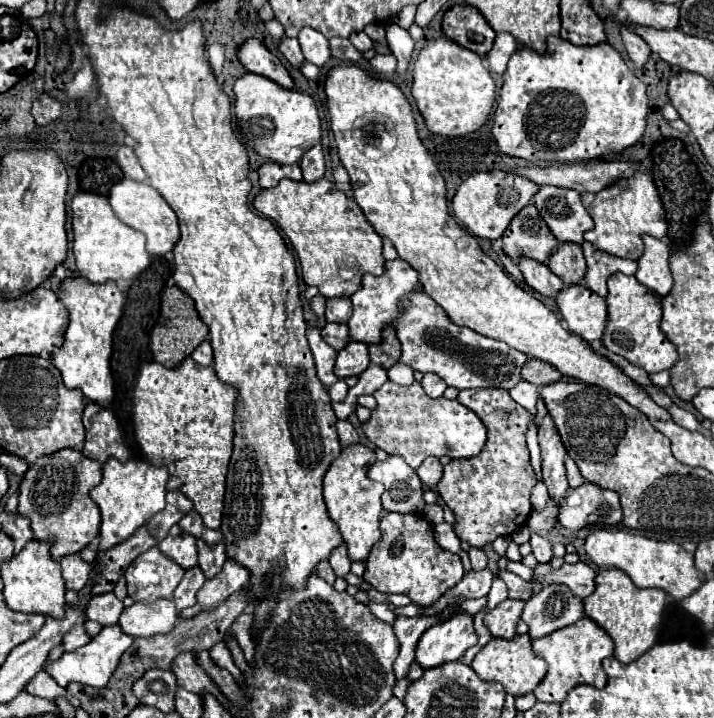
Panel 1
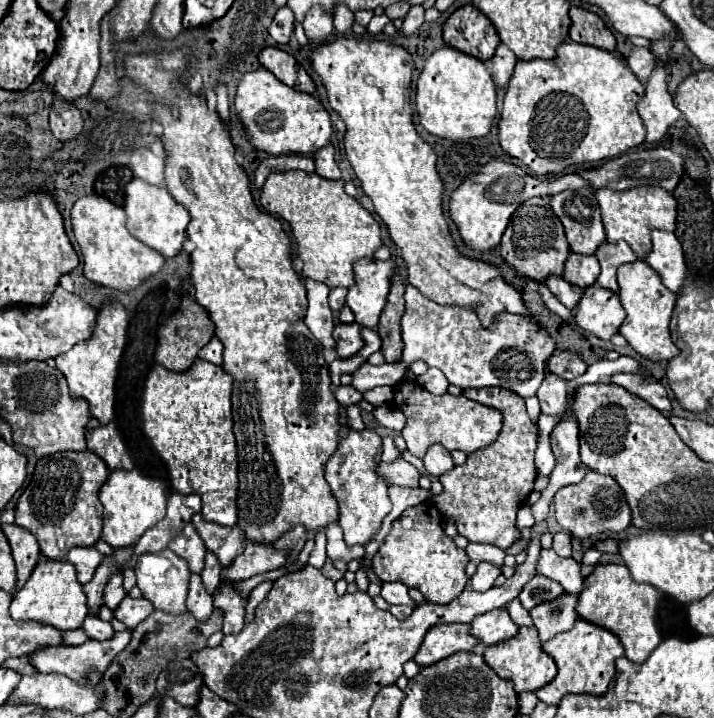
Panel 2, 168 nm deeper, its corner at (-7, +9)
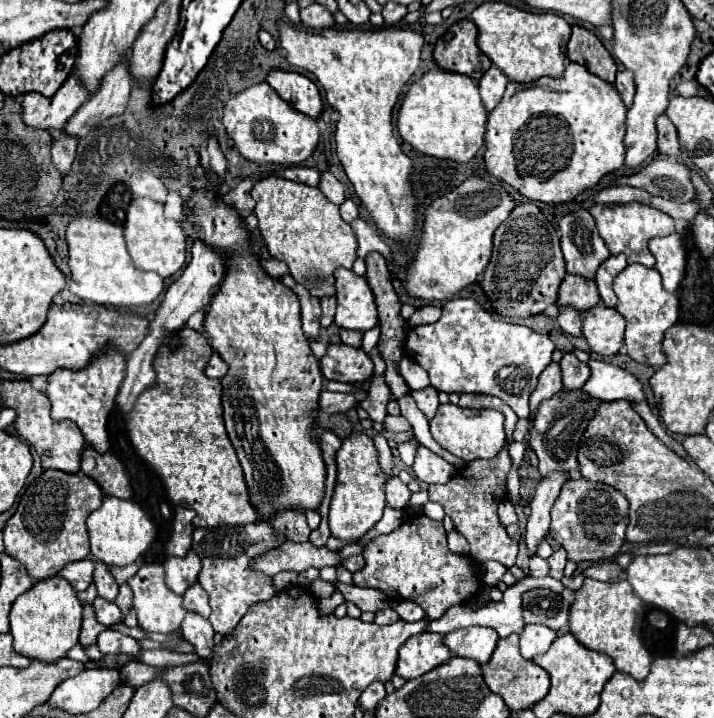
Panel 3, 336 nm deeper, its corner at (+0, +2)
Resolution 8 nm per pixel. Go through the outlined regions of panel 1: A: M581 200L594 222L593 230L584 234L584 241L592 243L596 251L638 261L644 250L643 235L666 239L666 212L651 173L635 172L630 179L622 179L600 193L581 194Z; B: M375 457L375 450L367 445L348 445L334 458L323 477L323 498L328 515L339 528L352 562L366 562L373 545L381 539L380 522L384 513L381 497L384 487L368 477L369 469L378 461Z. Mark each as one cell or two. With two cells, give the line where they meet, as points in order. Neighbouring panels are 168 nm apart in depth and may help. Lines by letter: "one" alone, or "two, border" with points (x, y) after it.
A: one
B: one

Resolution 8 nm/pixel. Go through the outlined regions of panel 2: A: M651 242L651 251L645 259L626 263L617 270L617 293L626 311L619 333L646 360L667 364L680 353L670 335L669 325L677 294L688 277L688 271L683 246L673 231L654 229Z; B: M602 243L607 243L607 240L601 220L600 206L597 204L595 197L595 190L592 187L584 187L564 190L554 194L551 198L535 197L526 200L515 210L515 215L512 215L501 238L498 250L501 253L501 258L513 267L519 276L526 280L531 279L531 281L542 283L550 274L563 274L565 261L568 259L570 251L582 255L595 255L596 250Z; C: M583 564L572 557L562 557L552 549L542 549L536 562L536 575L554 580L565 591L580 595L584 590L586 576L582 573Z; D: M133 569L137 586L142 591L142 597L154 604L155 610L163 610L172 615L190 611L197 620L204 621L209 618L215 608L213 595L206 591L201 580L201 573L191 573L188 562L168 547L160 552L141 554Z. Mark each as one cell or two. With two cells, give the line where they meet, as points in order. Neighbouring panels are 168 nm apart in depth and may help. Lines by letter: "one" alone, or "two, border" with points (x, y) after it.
A: two, border (645, 259), (647, 265), (661, 281), (676, 294)
B: two, border (550, 198), (549, 206), (563, 225), (564, 235), (570, 250)
C: one
D: two, border (191, 573), (188, 578), (185, 601), (187, 610)

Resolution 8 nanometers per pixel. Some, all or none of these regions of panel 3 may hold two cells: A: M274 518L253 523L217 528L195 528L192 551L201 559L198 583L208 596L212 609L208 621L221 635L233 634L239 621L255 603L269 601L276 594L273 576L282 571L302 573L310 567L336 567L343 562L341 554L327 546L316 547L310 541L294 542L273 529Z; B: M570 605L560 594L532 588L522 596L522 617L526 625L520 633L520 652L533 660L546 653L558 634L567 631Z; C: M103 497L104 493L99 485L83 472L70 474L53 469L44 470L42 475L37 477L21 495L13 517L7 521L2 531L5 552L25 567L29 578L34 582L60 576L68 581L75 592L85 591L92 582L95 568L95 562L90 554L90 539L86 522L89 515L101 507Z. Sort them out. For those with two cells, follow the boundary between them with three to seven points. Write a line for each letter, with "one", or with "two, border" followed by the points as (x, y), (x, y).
A: two, border (287, 540), (275, 548), (267, 550), (251, 565), (255, 570), (262, 571), (272, 577)
B: two, border (526, 624), (545, 624), (558, 633)
C: two, border (90, 557), (68, 563), (58, 575)

